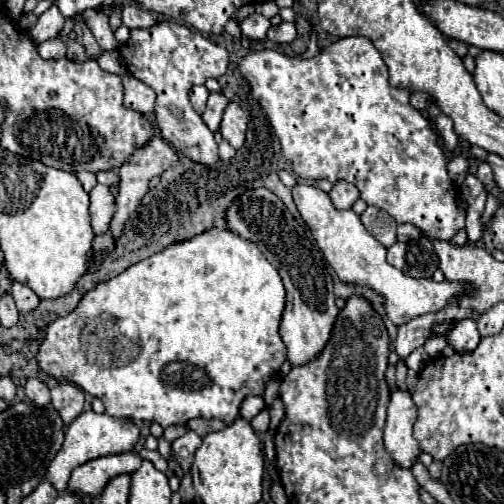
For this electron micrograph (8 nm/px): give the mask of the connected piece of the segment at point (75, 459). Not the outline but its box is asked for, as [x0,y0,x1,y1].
[45,410,139,494]

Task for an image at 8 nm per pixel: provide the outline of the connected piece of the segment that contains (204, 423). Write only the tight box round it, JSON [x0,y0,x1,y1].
[187,418,211,436]

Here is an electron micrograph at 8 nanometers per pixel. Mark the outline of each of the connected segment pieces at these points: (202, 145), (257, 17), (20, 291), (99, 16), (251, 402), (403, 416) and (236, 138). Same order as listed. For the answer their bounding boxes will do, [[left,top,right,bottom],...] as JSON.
[[119,20,229,166],[239,12,271,40],[9,280,39,312],[83,10,119,50],[239,396,265,420],[383,388,419,468],[219,102,249,148]]

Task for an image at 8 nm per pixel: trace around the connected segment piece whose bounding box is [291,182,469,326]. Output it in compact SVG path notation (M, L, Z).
M299 182L291 188L291 192L293 192L293 200L297 204L301 218L309 226L325 260L333 266L337 276L343 282L369 286L375 292L379 292L381 296L385 296L387 316L393 324L401 326L401 324L407 324L409 320L413 320L415 316L421 316L427 312L437 312L437 310L445 308L449 296L461 294L463 290L469 288L467 284L461 284L461 282L447 282L445 280L445 282L437 284L433 280L413 280L411 276L405 276L401 270L393 268L387 262L387 248L383 244L379 244L363 228L359 216L353 210L337 210L331 204L329 194L319 190L315 184Z

